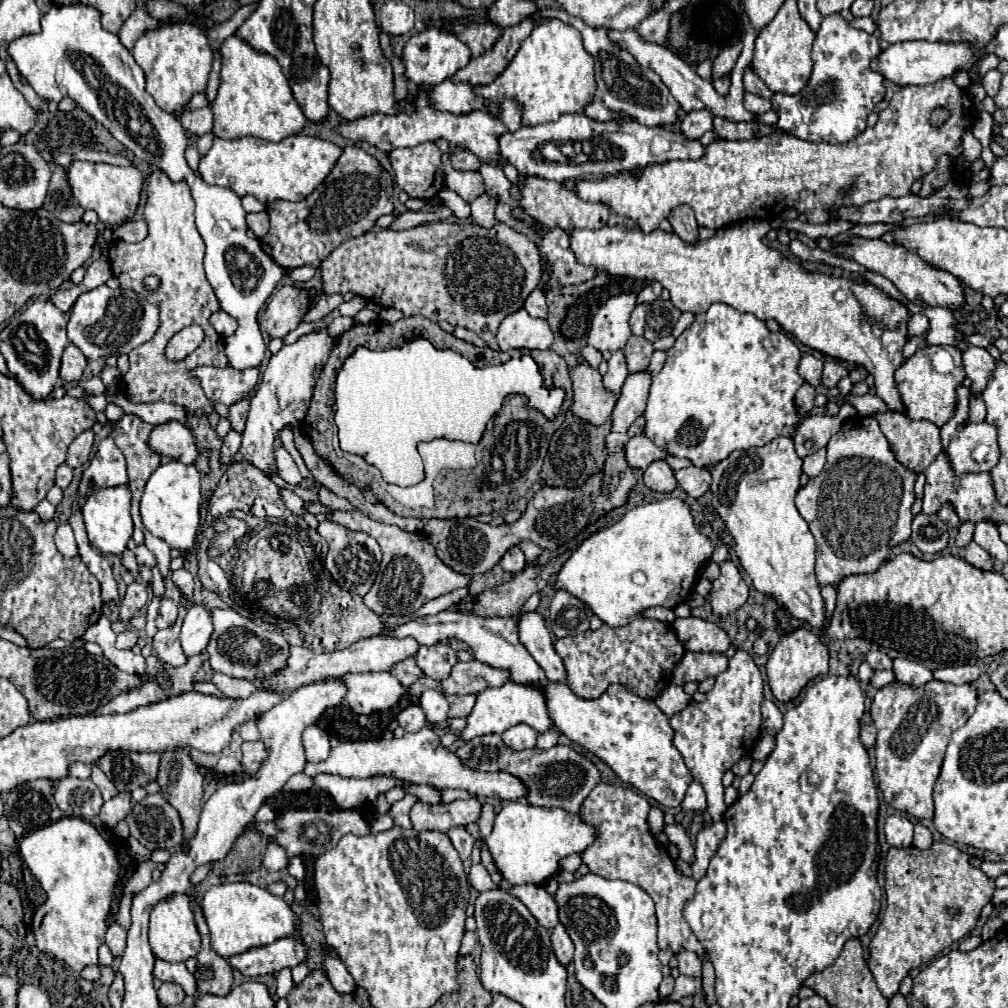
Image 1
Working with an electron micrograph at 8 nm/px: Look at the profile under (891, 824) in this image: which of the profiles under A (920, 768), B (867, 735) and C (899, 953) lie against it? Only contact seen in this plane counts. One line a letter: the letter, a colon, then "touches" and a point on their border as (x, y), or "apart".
A: touches (906, 814)
B: apart
C: touches (901, 847)

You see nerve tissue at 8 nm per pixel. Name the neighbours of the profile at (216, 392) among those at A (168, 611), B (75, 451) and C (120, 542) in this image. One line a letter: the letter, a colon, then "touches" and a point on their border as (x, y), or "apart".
A: apart
B: apart
C: apart

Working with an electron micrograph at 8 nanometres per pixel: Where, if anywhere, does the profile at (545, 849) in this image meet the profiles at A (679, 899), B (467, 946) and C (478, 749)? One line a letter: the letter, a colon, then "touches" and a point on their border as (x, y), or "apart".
A: touches (587, 825)
B: apart
C: touches (549, 807)

